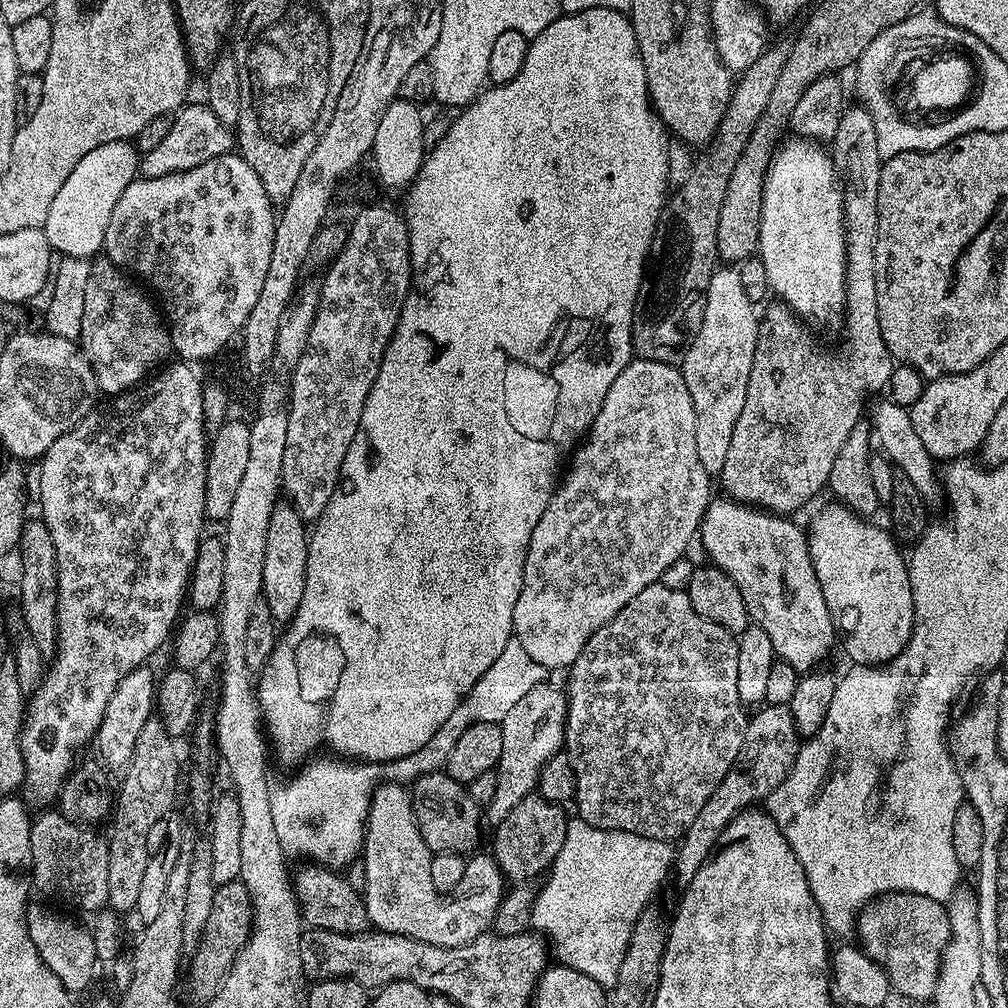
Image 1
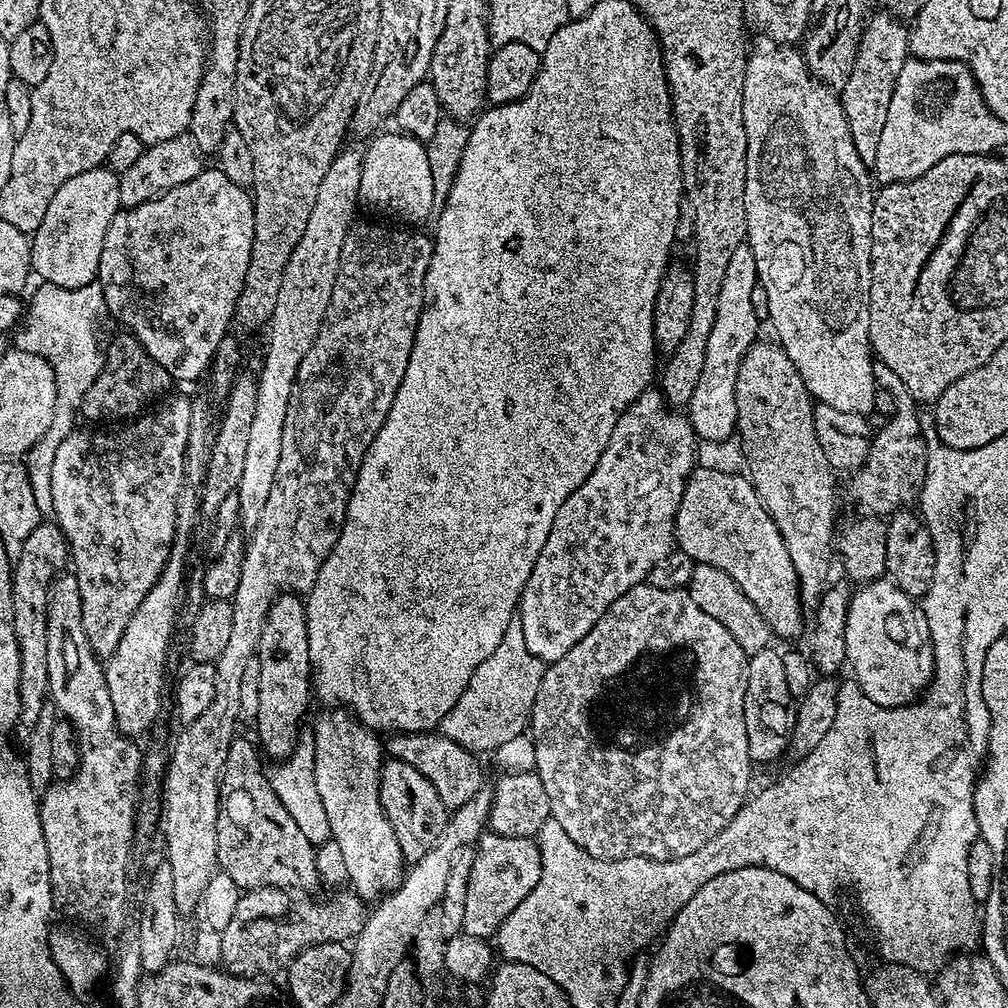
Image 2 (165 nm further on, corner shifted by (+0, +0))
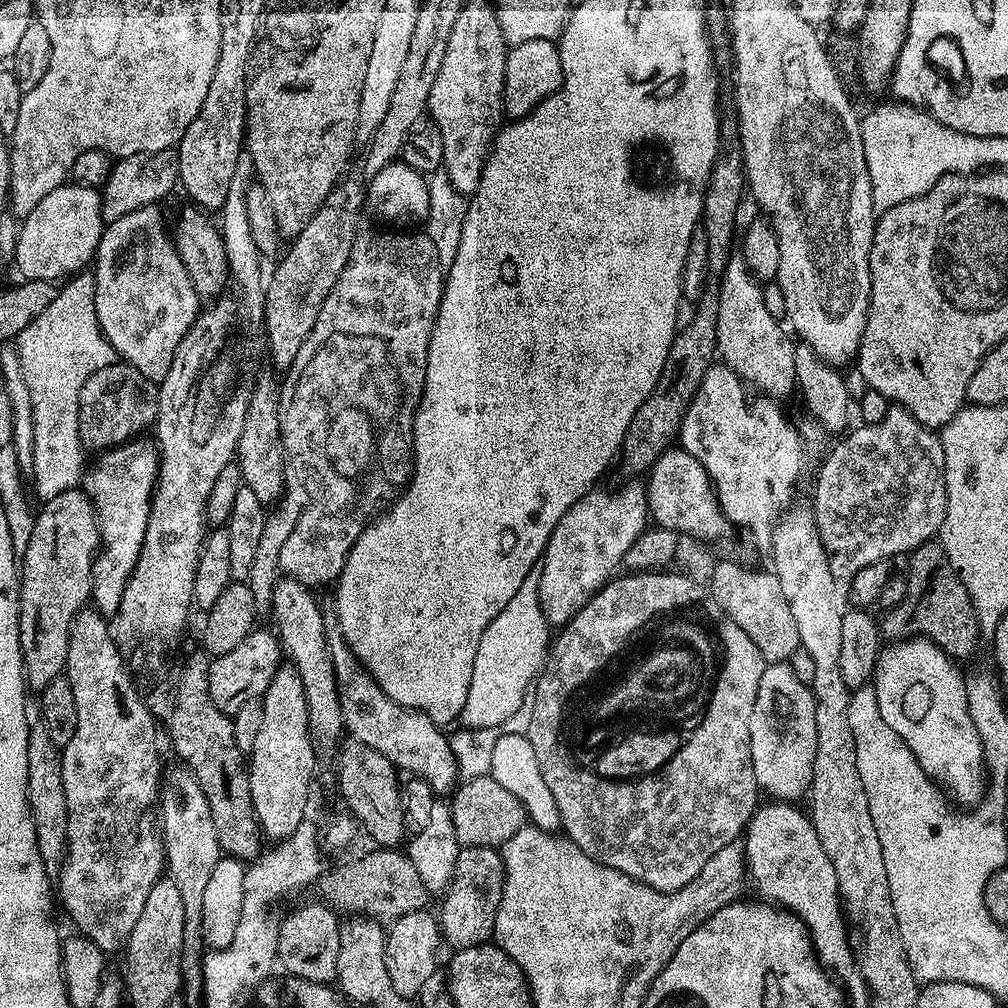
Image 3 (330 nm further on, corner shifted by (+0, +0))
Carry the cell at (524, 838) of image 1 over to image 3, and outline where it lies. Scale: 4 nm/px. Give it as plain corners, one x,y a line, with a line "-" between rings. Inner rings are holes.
486,846
461,847
454,865
453,878
443,893
444,901
440,904
440,912
438,911
443,943
449,944
449,949
452,950
485,943
492,936
503,889
504,859
499,851

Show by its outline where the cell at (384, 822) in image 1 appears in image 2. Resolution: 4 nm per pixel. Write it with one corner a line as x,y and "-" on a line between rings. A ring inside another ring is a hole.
324,710
316,720
315,781
318,782
318,794
322,797
322,806
326,806
326,816
332,830
331,839
338,842
346,861
347,883
365,902
375,901
385,894
395,891
406,873
406,858
400,849
400,843
394,832
394,826
388,820
380,801
380,770
386,759
386,748
375,731
360,723
351,711

